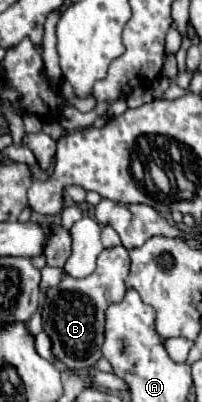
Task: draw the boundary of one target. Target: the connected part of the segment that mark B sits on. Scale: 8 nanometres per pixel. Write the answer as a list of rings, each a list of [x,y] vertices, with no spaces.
[[[116,246],[104,250],[96,260],[96,270],[86,278],[62,276],[60,284],[48,288],[42,296],[42,324],[44,332],[50,336],[54,358],[68,368],[70,372],[88,372],[96,368],[102,358],[102,340],[104,340],[104,318],[106,308],[126,294],[126,276],[130,270],[128,250]]]

